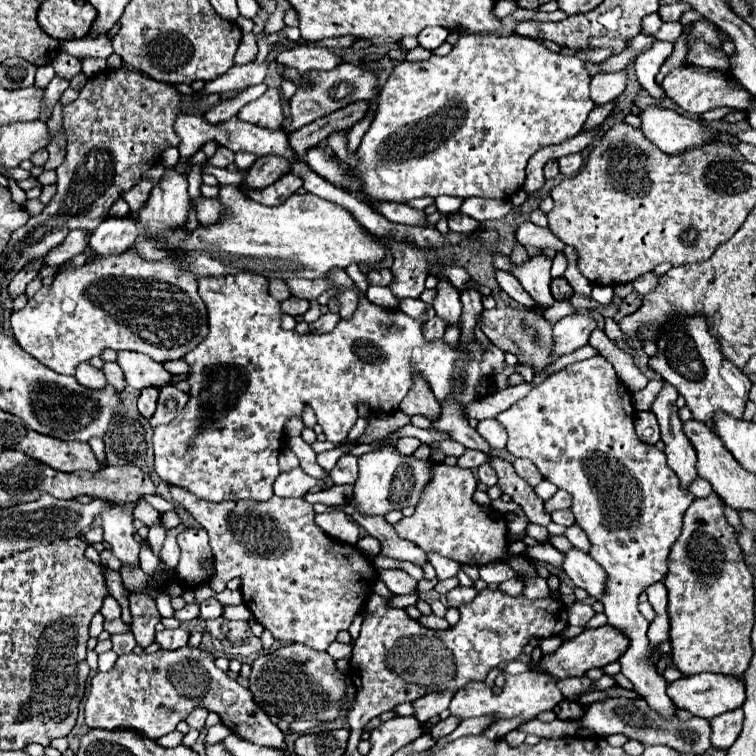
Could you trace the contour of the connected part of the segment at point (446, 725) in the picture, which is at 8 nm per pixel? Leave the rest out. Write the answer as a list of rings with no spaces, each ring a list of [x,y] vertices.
[[[448,716],[446,720],[440,720],[440,722],[430,730],[430,734],[432,734],[434,738],[444,738],[444,736],[448,736],[458,724],[460,724],[460,720],[458,720],[456,716]]]

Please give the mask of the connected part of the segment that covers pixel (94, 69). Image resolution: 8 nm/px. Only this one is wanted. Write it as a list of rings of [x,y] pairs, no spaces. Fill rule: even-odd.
[[[84,57],[81,58],[82,70],[84,70],[85,75],[90,78],[96,76],[98,72],[102,72],[106,68],[106,60],[100,60],[100,58]]]

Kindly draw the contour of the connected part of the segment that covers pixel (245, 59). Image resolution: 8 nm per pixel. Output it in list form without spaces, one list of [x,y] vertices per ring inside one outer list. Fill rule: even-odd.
[[[248,32],[248,34],[242,36],[242,42],[240,42],[240,48],[238,48],[238,52],[236,52],[234,62],[236,62],[236,64],[248,64],[248,62],[254,62],[254,60],[256,60],[256,54],[258,54],[256,36],[254,36],[252,32]]]

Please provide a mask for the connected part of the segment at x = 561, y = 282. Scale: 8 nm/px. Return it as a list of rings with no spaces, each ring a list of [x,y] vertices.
[[[556,278],[556,280],[552,280],[550,290],[552,290],[552,296],[554,296],[556,300],[568,300],[568,298],[574,294],[574,290],[572,290],[572,286],[568,284],[566,278]]]

